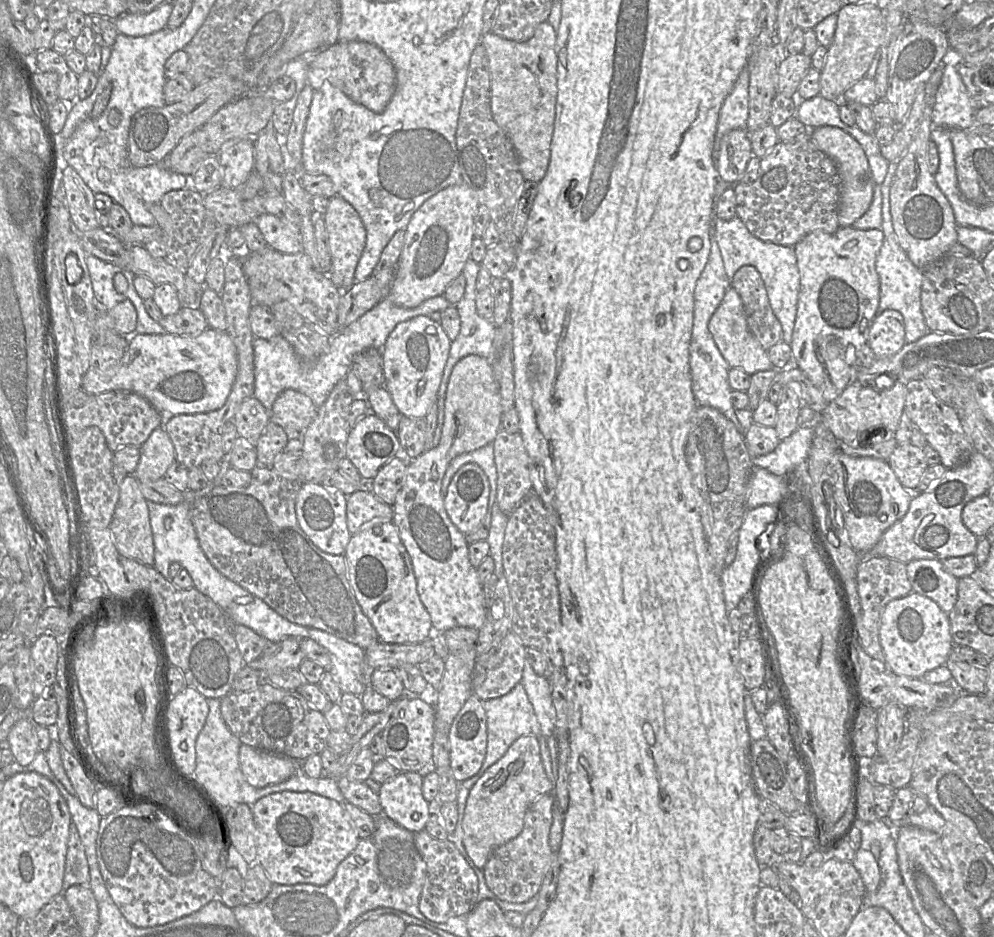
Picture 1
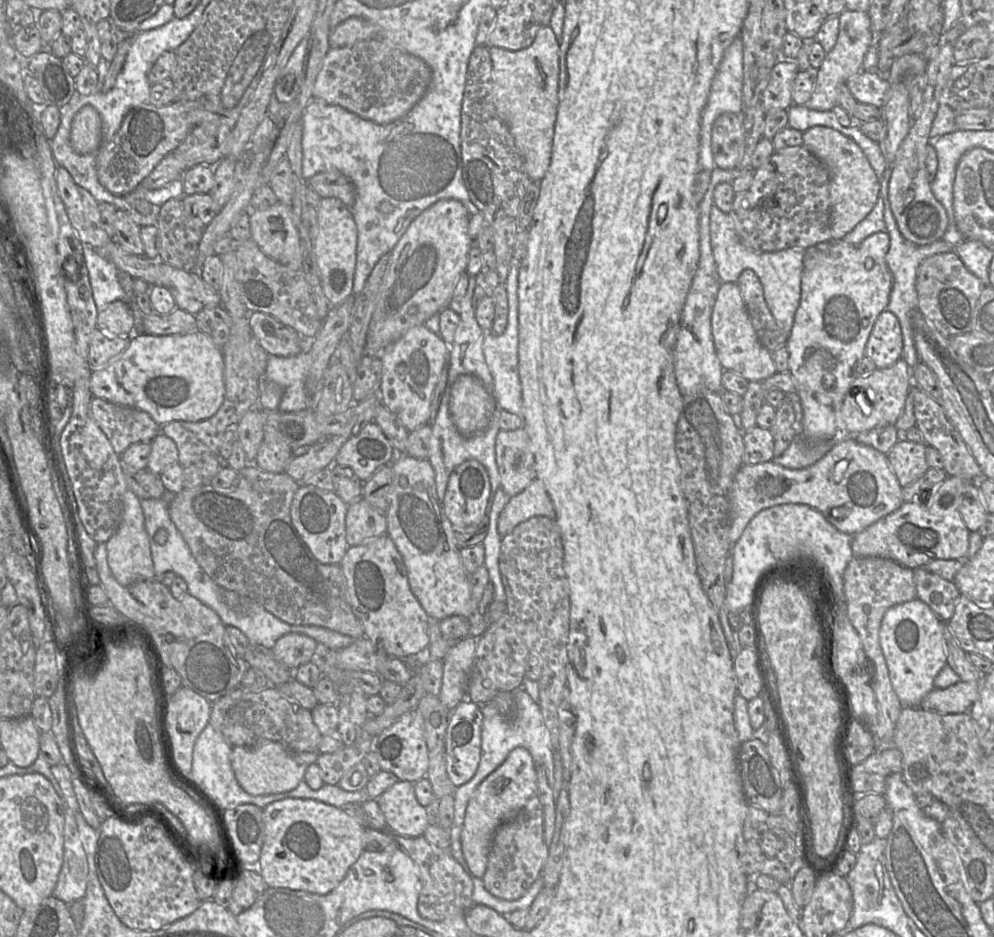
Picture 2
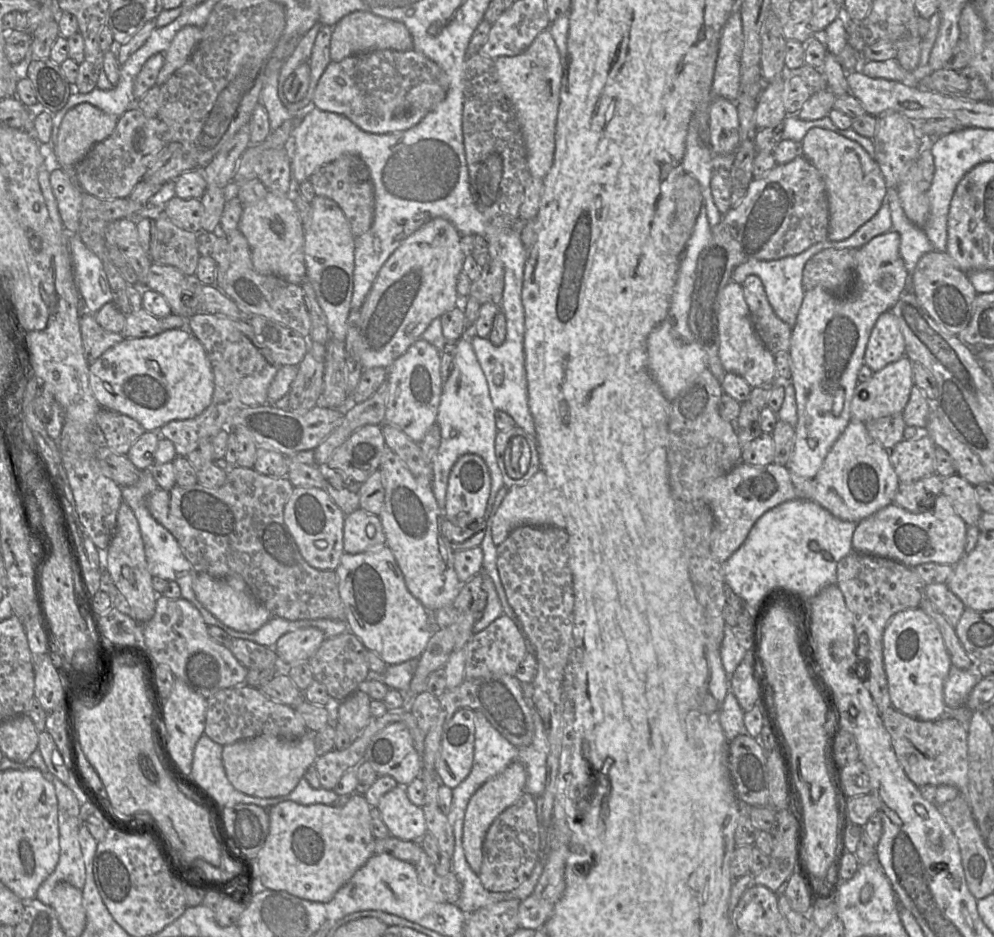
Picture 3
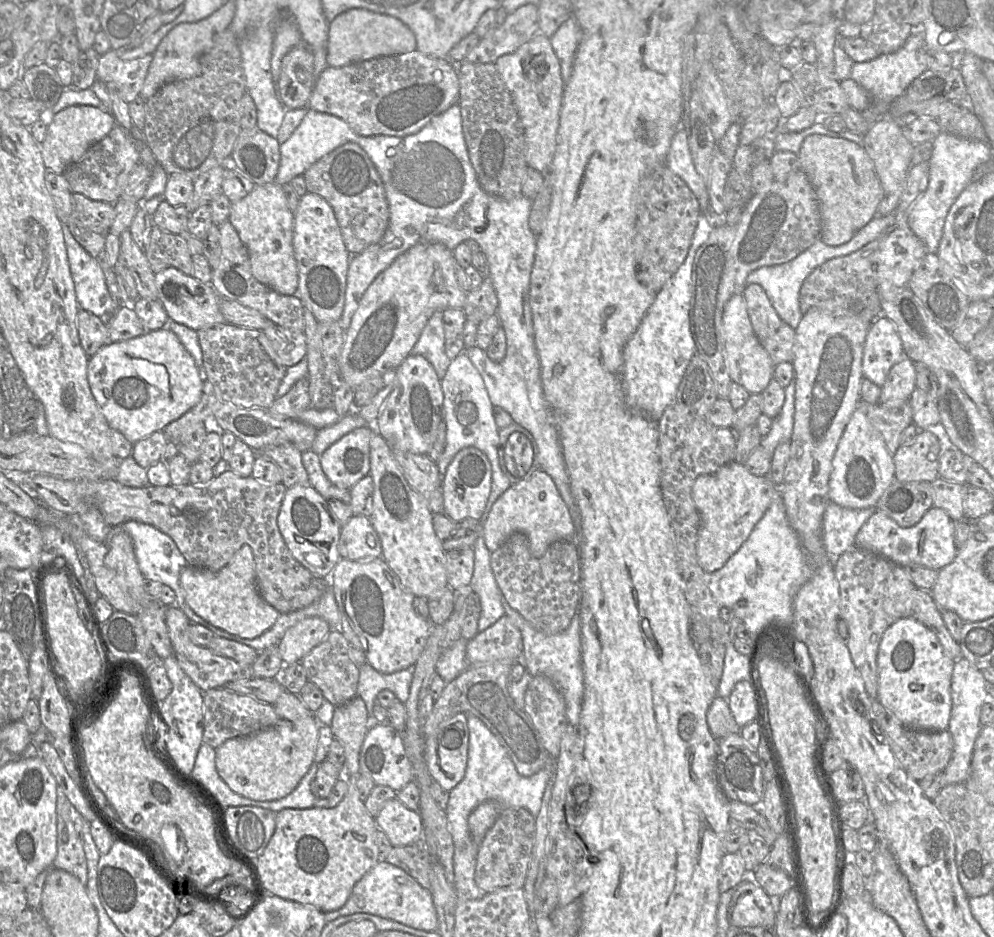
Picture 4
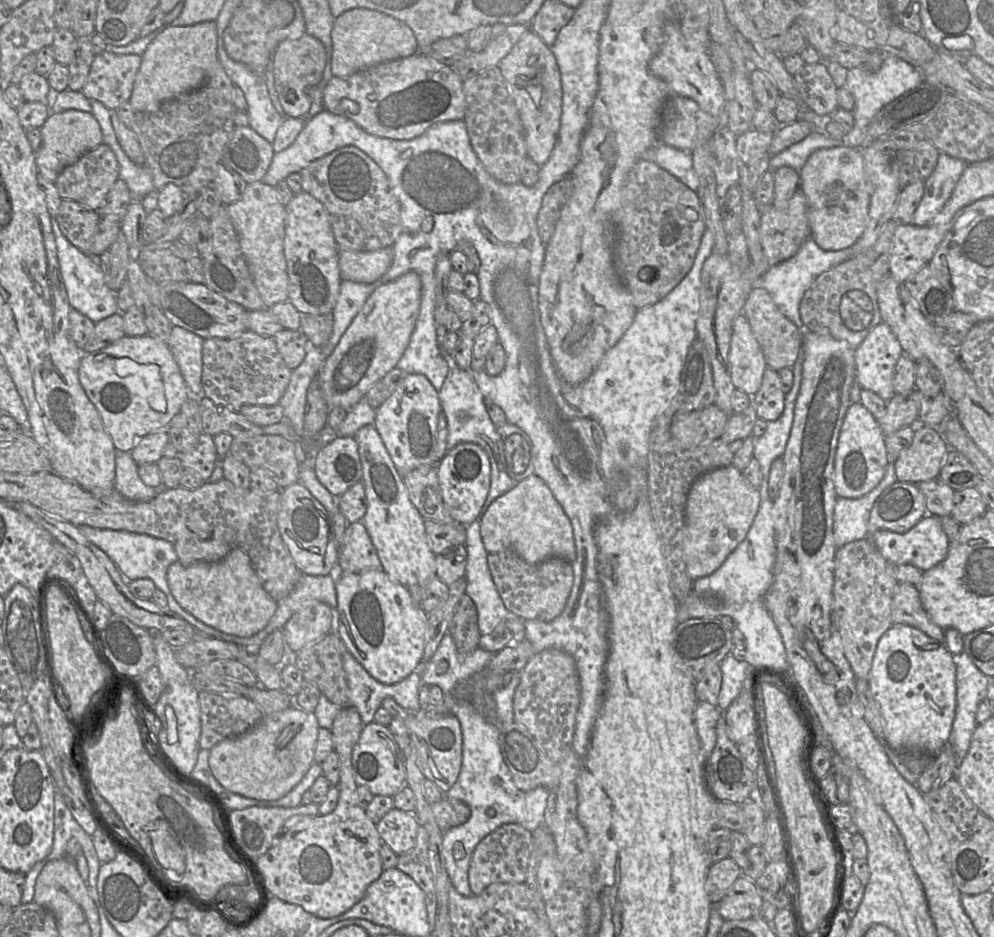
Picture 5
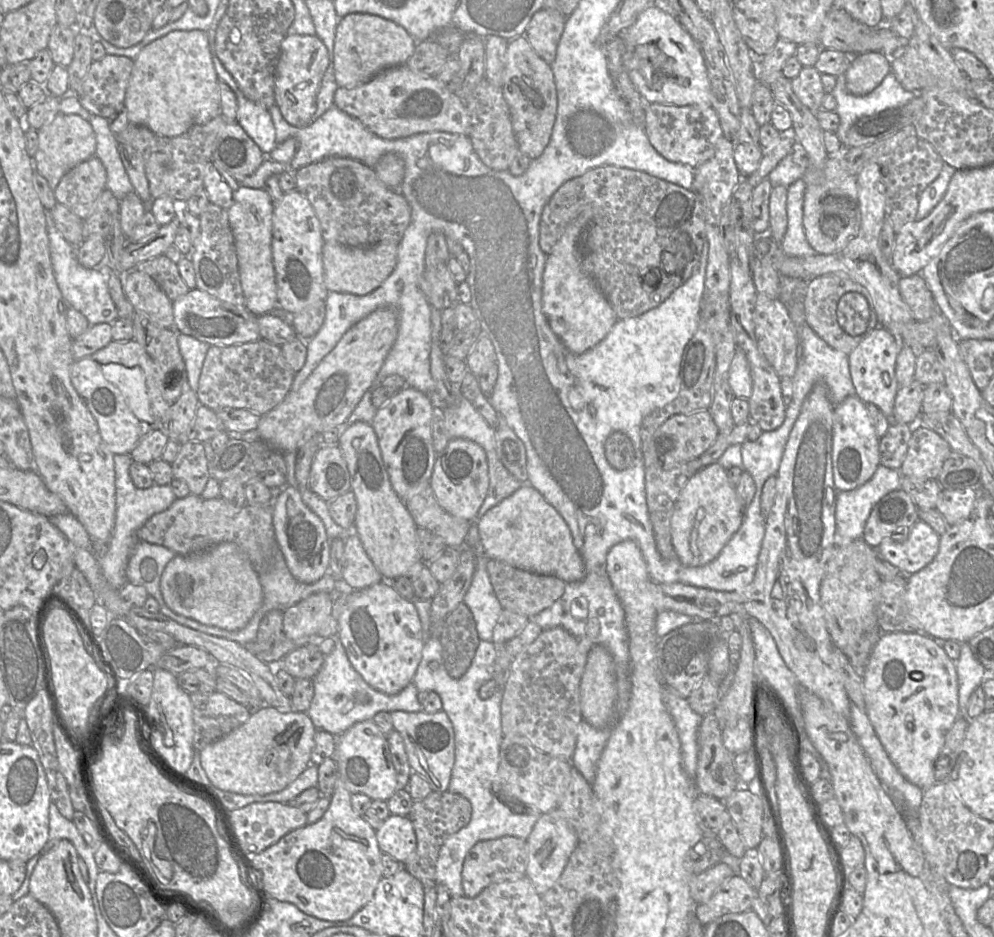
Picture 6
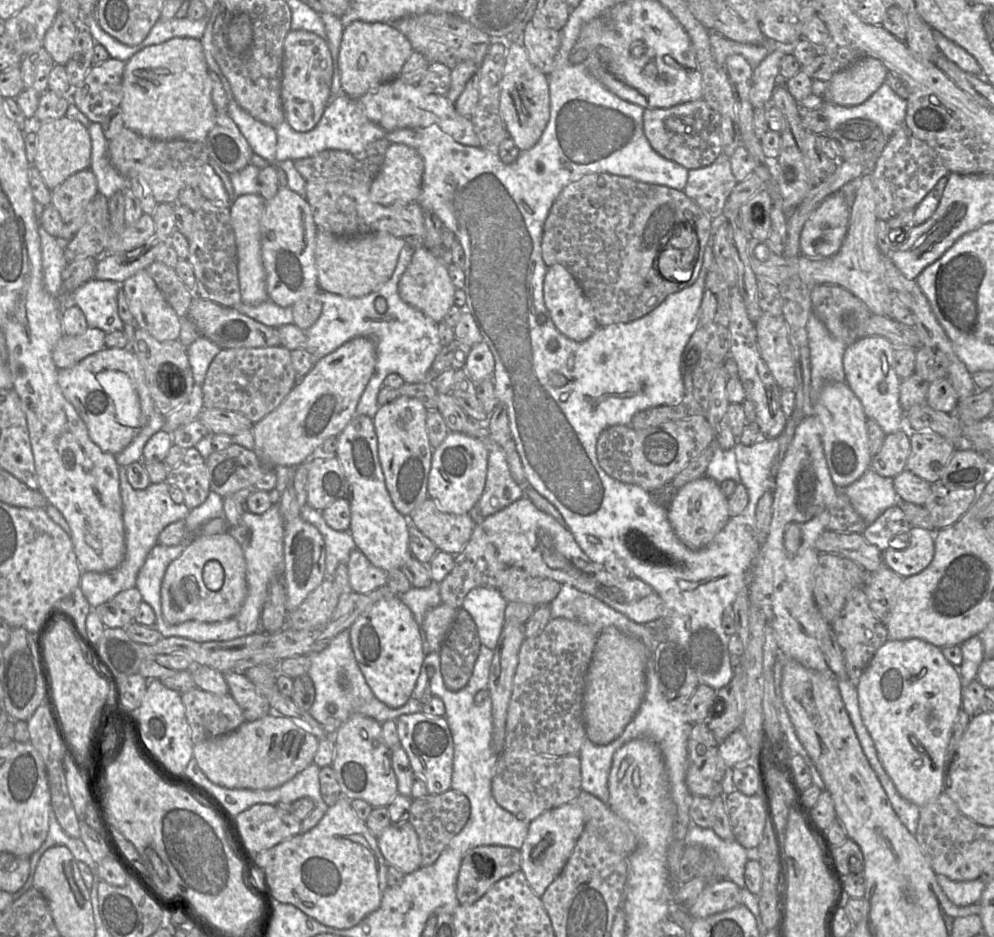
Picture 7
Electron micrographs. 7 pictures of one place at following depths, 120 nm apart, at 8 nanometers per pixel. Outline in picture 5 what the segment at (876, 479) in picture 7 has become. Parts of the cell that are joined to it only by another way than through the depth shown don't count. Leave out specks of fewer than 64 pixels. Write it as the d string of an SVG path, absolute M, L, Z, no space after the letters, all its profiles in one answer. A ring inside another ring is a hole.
M889 463L880 483L859 498L837 497L833 514L833 534L837 548L868 535L871 509L881 493L897 482L894 463Z

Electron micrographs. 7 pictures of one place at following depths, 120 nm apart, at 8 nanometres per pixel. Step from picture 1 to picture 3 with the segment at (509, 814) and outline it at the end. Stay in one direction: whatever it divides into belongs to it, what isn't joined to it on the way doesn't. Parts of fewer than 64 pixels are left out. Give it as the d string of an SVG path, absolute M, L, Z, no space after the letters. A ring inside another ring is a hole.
M514 761L496 777L485 782L468 802L463 825L462 845L471 869L479 874L483 862L483 844L486 833L494 820L517 802L525 792L527 772L520 761Z

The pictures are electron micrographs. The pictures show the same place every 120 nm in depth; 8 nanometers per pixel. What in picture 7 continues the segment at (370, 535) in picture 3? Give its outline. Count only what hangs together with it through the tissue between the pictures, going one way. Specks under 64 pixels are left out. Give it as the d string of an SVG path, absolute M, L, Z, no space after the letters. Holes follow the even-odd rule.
M357 548L351 551L346 566L353 592L367 594L386 585L387 573L372 565Z

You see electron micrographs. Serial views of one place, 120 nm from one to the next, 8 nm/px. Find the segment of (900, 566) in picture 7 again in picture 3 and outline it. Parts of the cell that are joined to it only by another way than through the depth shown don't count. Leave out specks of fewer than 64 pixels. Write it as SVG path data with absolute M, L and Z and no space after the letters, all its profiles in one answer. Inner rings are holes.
M943 493L937 496L931 509L921 513L912 513L891 503L858 522L852 539L853 552L896 560L911 568L926 563L954 566L965 555L967 527L964 520L955 512L949 498Z

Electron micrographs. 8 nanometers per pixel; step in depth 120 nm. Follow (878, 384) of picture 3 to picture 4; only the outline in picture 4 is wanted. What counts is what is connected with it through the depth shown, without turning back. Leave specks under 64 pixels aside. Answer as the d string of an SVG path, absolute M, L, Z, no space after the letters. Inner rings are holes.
M903 357L890 369L885 383L881 386L878 403L906 402L916 389L915 363Z

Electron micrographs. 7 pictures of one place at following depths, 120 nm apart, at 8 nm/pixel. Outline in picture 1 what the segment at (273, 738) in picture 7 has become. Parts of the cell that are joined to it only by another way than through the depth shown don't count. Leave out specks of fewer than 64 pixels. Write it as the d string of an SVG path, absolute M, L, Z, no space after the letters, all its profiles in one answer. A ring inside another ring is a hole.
M242 744L239 749L242 773L247 782L256 788L287 780L301 771L302 762L266 750L257 750L246 744Z

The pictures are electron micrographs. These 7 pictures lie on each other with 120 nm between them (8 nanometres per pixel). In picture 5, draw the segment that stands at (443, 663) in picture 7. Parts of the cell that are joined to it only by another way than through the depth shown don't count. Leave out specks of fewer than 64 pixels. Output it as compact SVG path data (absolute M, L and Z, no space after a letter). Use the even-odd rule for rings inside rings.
M465 593L457 605L448 627L457 649L470 653L479 647L481 637L478 628L478 614L475 603Z

